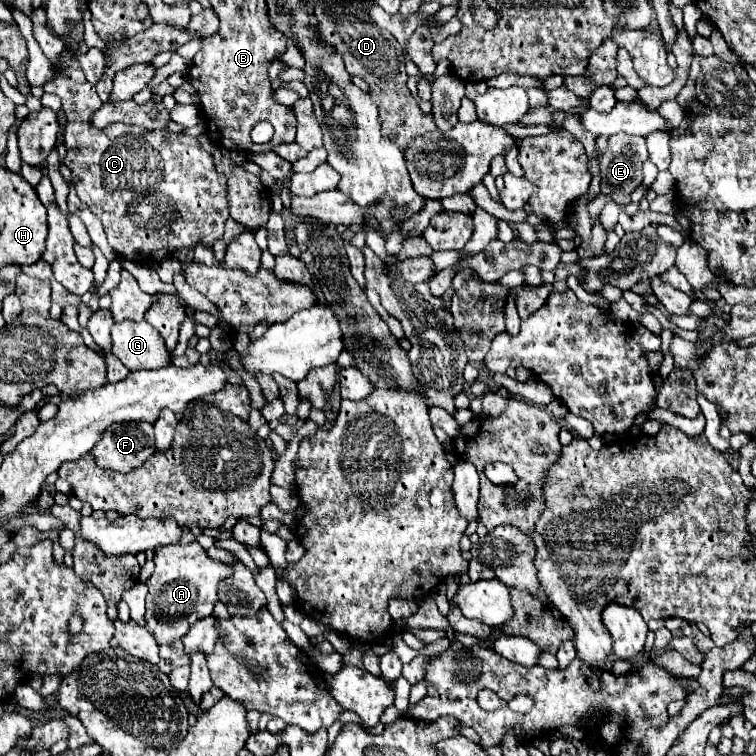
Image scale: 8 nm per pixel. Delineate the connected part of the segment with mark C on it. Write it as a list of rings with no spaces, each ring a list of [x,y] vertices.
[[[64,50],[56,68],[56,76],[52,82],[44,84],[44,90],[62,98],[62,110],[68,116],[64,132],[68,156],[64,158],[64,164],[72,170],[78,198],[86,202],[90,212],[102,220],[108,244],[118,256],[144,264],[156,264],[174,252],[196,248],[198,244],[212,248],[212,244],[222,238],[224,222],[228,220],[226,180],[214,170],[212,156],[200,148],[196,138],[186,134],[152,130],[150,136],[148,130],[126,124],[110,124],[104,130],[96,130],[90,124],[90,118],[102,106],[102,100],[98,98],[96,88],[86,80],[78,62],[74,62],[70,56],[72,52]]]

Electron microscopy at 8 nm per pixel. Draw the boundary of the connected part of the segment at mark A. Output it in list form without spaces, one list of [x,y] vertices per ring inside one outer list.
[[[198,542],[160,546],[154,550],[156,570],[148,578],[148,612],[146,628],[158,644],[182,638],[196,618],[206,618],[218,602],[218,582],[232,576],[232,568],[212,560]]]

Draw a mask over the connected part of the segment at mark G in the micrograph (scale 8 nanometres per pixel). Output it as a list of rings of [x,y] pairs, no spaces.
[[[146,320],[116,322],[110,334],[112,352],[128,370],[156,370],[170,364],[164,342],[160,342],[160,336]]]

